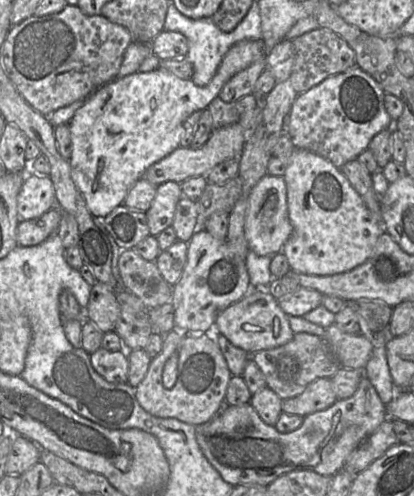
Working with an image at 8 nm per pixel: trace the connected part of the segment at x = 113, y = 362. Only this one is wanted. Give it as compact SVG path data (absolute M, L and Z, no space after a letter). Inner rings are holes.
M100 347L90 355L94 370L106 381L114 384L127 383L129 362L127 350L109 351Z

